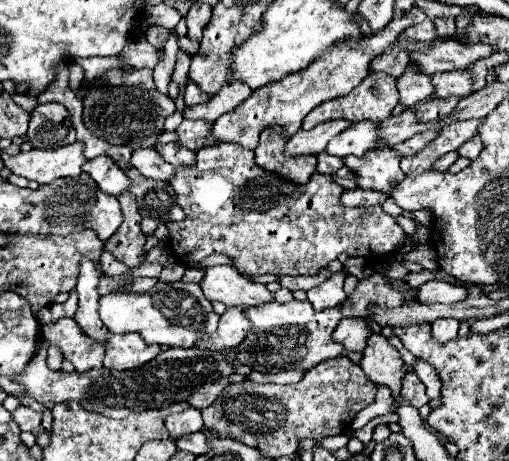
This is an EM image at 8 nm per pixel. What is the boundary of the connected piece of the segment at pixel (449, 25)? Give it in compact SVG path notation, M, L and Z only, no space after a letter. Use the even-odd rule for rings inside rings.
M437 18L433 20L437 28L437 36L455 36L455 20L453 18Z

